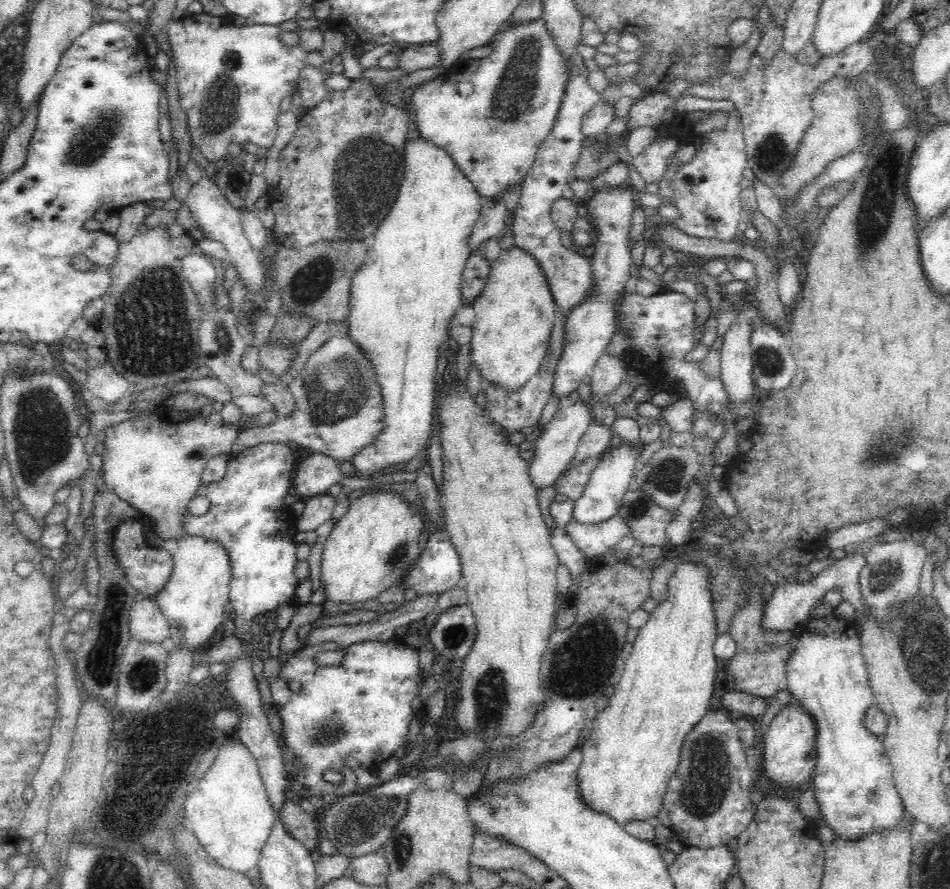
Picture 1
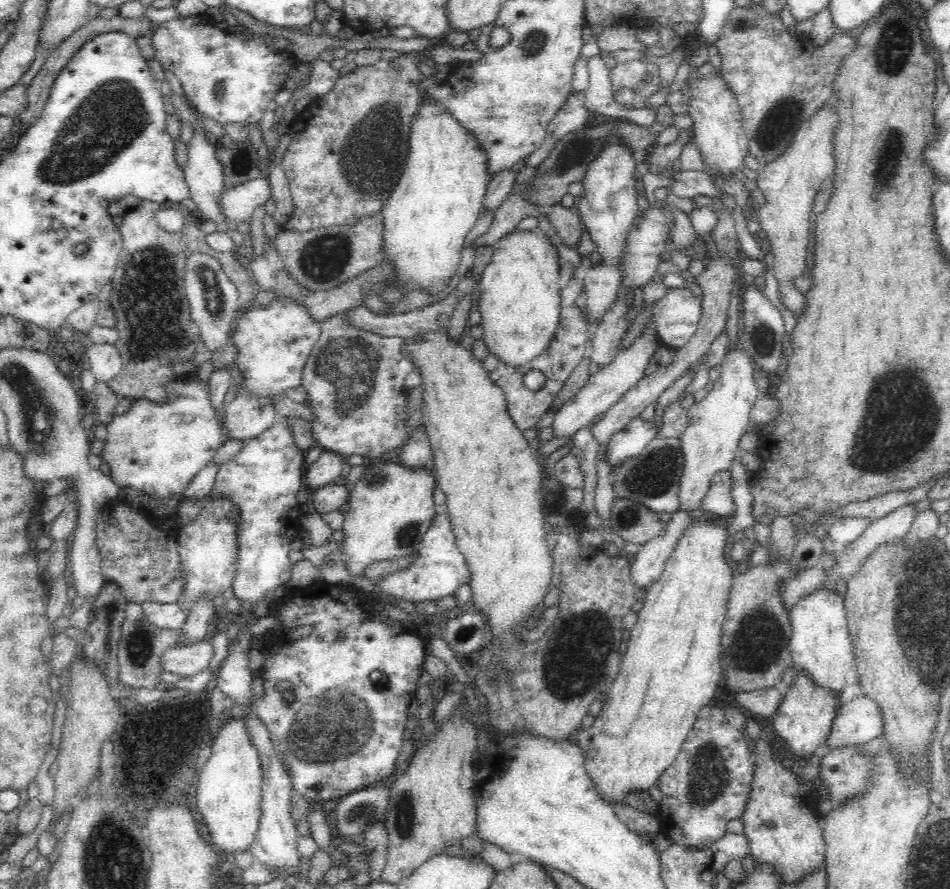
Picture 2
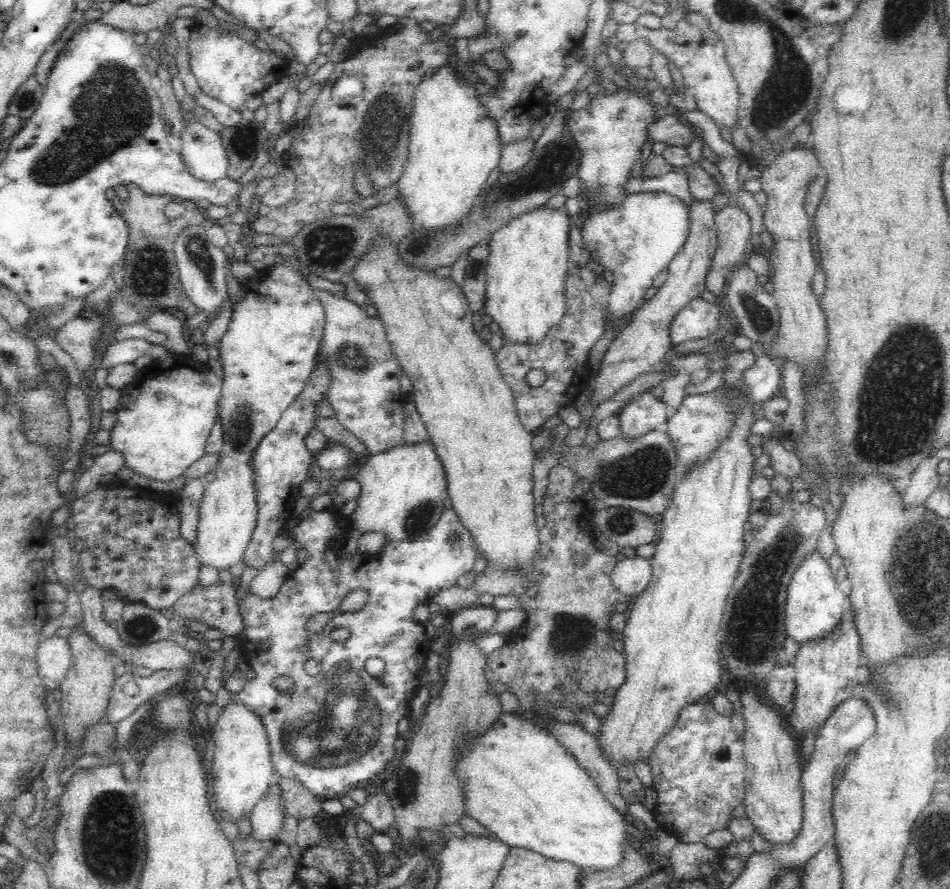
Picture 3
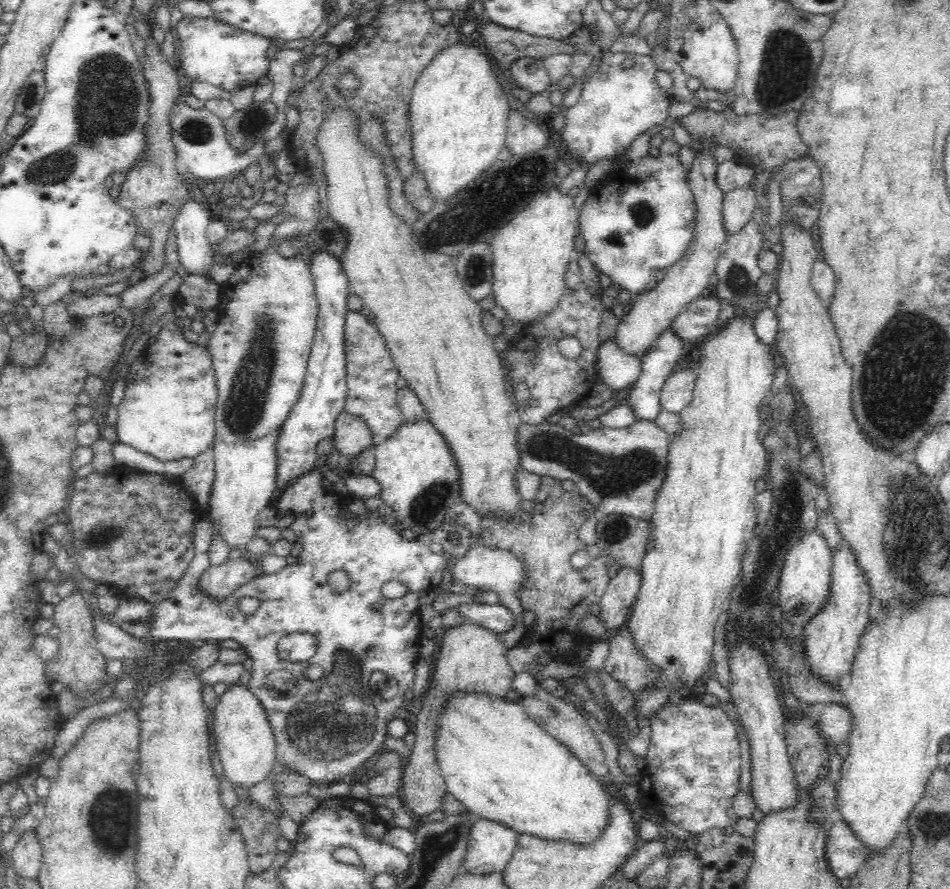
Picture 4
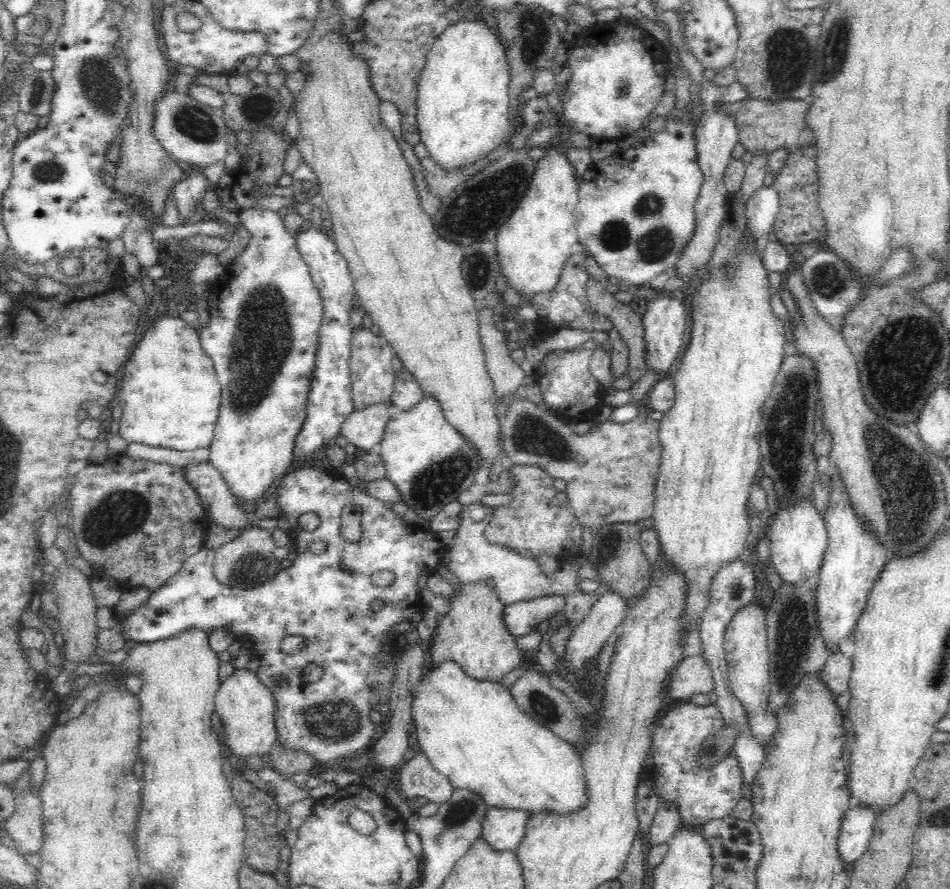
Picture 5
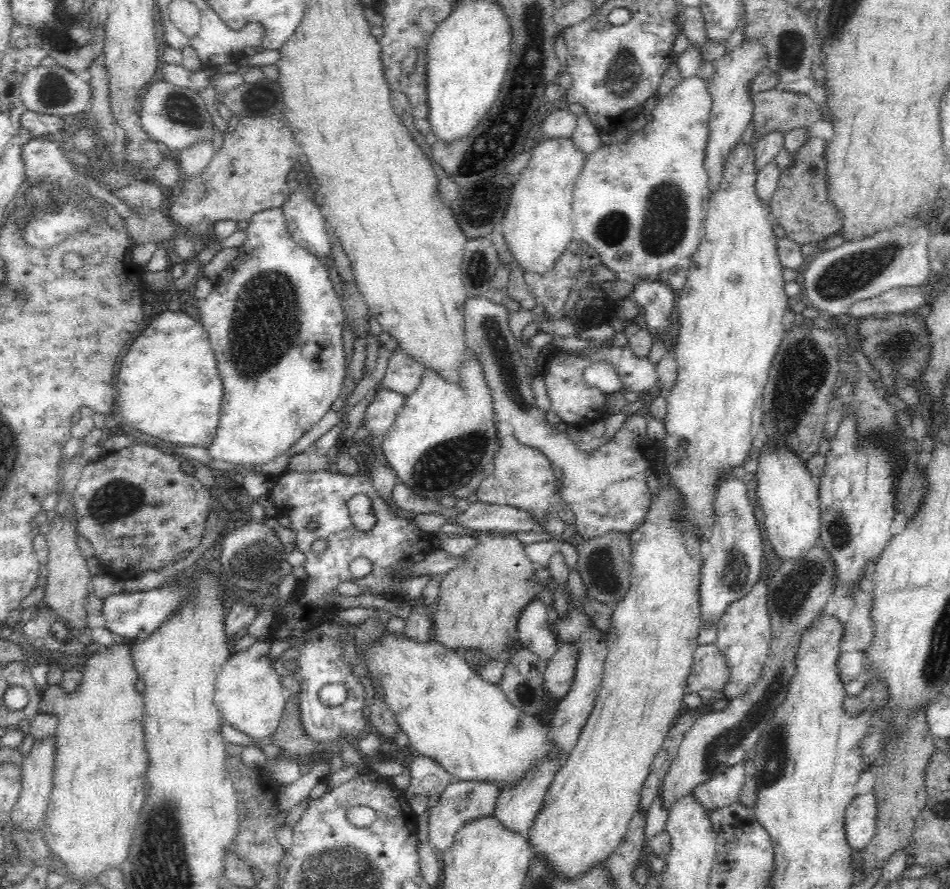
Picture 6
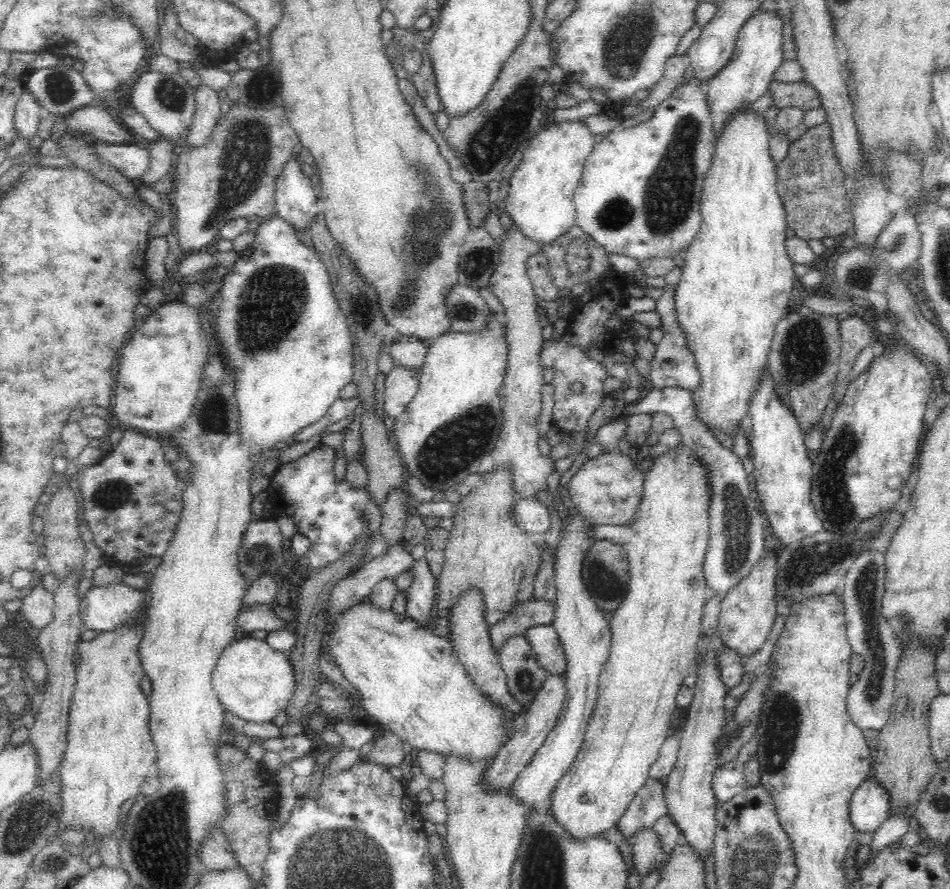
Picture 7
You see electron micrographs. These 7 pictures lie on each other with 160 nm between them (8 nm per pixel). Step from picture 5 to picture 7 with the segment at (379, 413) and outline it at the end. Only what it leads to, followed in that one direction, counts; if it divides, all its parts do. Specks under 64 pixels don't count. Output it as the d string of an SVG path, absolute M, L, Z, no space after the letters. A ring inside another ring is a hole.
M394 365L385 378L384 418L395 420L399 417L414 398L415 392L418 392L418 373L414 369Z

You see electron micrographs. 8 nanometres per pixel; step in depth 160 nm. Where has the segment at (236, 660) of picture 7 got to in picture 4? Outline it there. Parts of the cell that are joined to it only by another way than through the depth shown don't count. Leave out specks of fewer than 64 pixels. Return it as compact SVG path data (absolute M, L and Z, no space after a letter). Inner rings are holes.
M232 685L219 696L213 710L212 734L216 738L219 759L226 780L234 786L248 789L267 778L275 763L276 742L266 711L247 686Z

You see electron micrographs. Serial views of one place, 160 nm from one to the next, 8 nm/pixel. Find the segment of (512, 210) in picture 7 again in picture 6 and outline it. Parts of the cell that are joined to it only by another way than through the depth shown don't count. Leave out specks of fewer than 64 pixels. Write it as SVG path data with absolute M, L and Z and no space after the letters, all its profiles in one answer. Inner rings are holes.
M571 137L549 138L543 140L533 150L527 167L517 175L510 195L510 204L506 208L506 216L500 224L505 243L514 256L518 267L523 272L545 275L549 273L558 258L568 250L570 241L575 237L573 225L573 190L587 156L577 150Z

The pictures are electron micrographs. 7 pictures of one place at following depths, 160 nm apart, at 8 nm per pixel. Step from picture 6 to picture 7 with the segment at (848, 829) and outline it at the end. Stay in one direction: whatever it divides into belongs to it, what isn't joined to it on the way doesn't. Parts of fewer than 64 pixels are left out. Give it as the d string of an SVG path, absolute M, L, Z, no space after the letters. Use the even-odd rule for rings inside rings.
M876 780L864 781L853 793L849 802L849 815L855 832L874 833L887 819L890 810L890 795L876 784Z

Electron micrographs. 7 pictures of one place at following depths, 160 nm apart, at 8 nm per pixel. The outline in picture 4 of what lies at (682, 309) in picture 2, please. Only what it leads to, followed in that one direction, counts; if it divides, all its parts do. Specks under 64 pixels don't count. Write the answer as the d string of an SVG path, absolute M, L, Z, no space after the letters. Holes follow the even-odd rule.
M718 297L697 298L686 305L686 310L674 317L670 328L680 339L696 342L717 329L722 300Z

